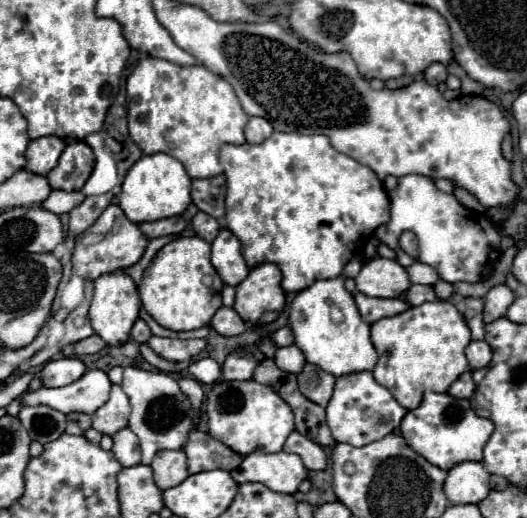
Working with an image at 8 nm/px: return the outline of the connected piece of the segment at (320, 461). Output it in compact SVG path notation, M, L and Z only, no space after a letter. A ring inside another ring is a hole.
M292 431L290 437L284 443L286 453L300 455L302 463L310 471L324 471L328 467L328 457L320 445L316 445L312 439L300 435L298 431Z

